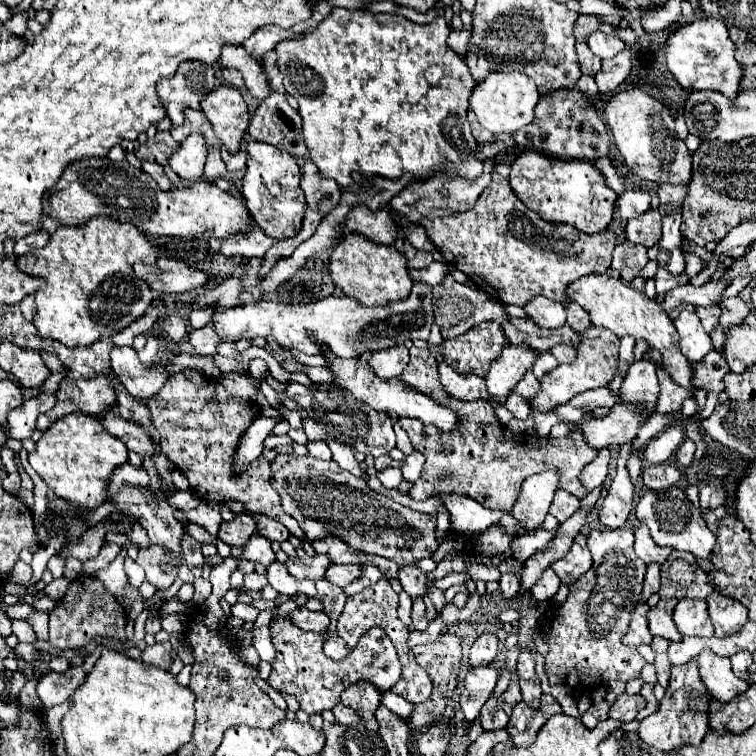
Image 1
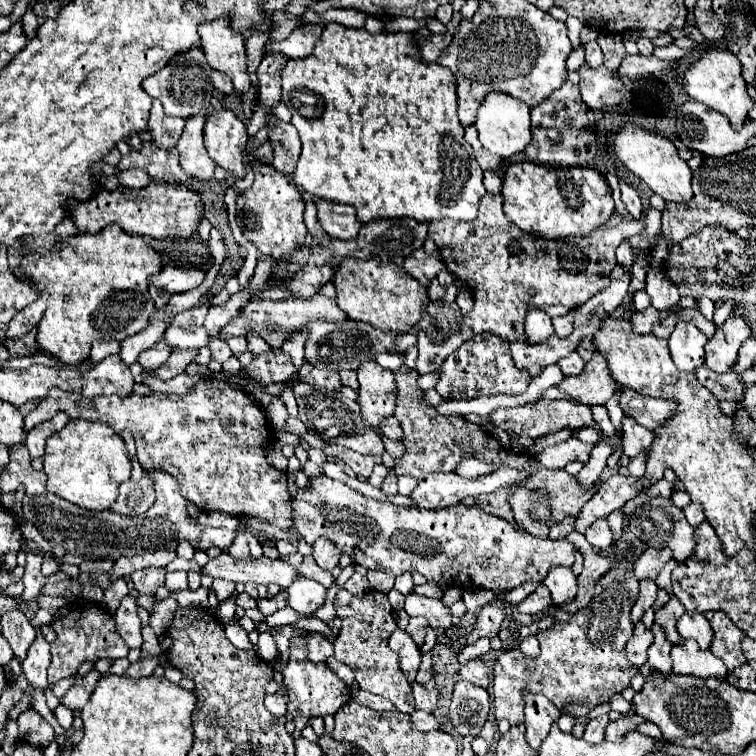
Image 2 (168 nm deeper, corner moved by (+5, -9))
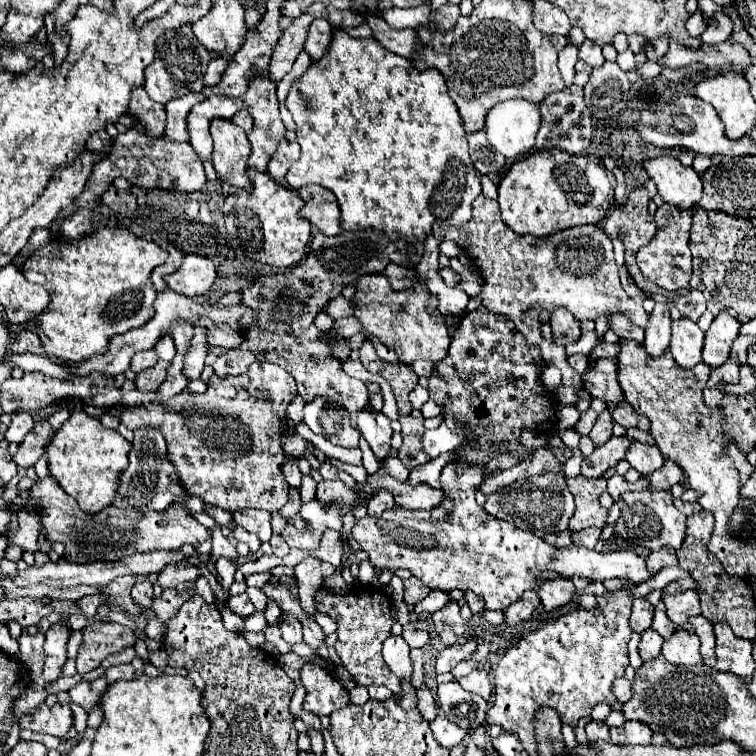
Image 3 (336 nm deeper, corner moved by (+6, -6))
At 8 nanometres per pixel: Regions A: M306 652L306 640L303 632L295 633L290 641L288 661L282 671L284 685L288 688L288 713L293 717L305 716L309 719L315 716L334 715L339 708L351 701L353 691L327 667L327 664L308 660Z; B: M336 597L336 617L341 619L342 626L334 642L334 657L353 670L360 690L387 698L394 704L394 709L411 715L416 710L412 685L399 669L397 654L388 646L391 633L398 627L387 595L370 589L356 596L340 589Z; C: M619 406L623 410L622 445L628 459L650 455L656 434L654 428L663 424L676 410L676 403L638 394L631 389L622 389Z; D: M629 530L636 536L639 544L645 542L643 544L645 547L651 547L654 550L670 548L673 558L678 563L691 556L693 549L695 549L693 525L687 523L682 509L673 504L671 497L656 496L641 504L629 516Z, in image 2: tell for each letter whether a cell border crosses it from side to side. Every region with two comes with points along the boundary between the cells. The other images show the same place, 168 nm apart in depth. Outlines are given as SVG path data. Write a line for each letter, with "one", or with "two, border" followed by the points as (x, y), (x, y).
A: one
B: one
C: two, border (624, 417), (630, 416), (637, 423), (653, 430)
D: one

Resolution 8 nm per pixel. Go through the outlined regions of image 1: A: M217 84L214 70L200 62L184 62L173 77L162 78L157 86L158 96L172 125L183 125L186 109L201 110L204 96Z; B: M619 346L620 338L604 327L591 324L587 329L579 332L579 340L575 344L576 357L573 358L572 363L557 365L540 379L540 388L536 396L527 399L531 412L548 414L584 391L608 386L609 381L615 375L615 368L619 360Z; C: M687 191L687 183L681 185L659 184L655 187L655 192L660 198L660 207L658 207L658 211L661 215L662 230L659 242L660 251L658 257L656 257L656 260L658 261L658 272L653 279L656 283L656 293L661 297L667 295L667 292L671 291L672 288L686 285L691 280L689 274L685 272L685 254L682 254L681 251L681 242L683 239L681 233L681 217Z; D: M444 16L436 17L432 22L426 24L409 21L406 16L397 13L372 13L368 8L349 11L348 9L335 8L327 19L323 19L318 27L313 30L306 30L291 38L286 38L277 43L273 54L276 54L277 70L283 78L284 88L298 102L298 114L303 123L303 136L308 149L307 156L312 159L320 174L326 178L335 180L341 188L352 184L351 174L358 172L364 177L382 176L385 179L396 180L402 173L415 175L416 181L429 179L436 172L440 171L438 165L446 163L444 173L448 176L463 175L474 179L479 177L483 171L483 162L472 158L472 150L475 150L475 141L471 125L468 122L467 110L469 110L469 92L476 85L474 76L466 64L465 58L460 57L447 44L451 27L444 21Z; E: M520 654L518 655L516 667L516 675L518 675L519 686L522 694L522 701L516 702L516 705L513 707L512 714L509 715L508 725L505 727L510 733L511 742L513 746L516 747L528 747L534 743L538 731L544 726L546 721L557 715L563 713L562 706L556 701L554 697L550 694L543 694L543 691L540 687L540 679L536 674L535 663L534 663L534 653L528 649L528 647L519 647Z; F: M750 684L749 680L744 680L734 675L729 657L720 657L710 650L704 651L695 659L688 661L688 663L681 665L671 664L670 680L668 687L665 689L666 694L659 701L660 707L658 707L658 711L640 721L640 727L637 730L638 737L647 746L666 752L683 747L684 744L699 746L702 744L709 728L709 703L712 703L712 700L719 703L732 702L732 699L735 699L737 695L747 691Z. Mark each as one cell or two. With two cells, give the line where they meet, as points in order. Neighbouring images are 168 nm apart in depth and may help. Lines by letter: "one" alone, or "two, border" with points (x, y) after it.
A: one
B: one
C: two, border (658, 266), (665, 267), (673, 274), (681, 271), (684, 272)
D: one
E: two, border (543, 694), (536, 707), (529, 706), (521, 701)
F: two, border (695, 659), (699, 676), (713, 699)

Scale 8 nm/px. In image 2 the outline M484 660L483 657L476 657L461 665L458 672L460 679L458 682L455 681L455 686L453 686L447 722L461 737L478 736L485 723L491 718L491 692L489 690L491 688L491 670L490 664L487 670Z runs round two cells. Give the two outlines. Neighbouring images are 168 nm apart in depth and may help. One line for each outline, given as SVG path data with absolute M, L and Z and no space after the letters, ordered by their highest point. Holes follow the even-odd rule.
M476 657L466 661L459 669L460 679L474 684L474 687L491 688L491 670L490 664L487 670L487 664L483 662L485 658Z
M459 679L452 692L447 719L449 726L461 737L478 736L491 718L490 690Z

